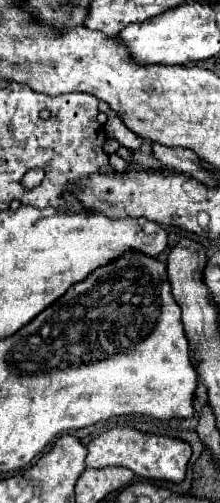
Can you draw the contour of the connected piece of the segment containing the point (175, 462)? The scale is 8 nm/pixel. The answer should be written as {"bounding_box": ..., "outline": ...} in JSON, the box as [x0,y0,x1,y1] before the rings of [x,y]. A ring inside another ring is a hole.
{"bounding_box":[88,426,192,482],"outline":[[[116,426],[106,430],[88,446],[88,468],[106,468],[106,466],[124,466],[130,468],[134,474],[146,480],[170,480],[182,482],[186,476],[188,460],[192,456],[192,446],[178,438],[158,436],[158,434],[144,434],[132,426]]]}

